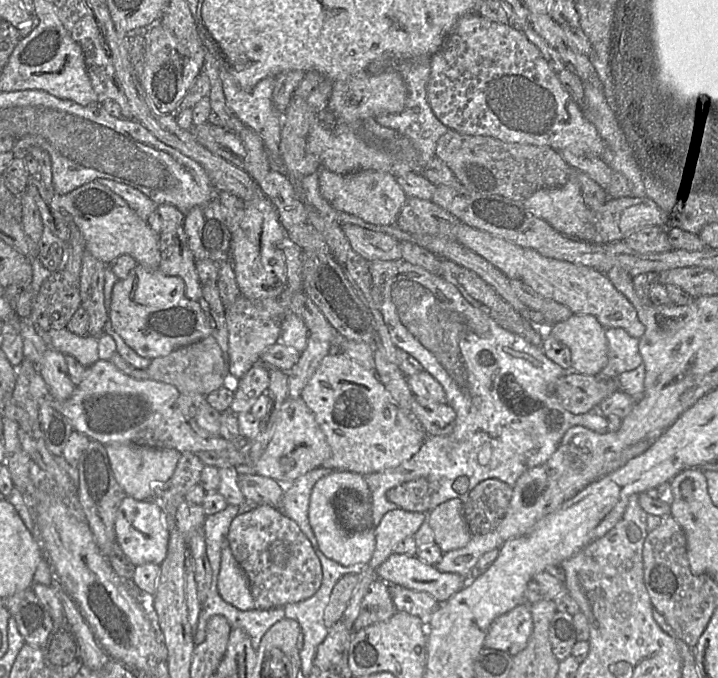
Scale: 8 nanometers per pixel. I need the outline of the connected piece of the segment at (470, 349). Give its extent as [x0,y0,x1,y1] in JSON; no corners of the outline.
[363,259,608,527]

